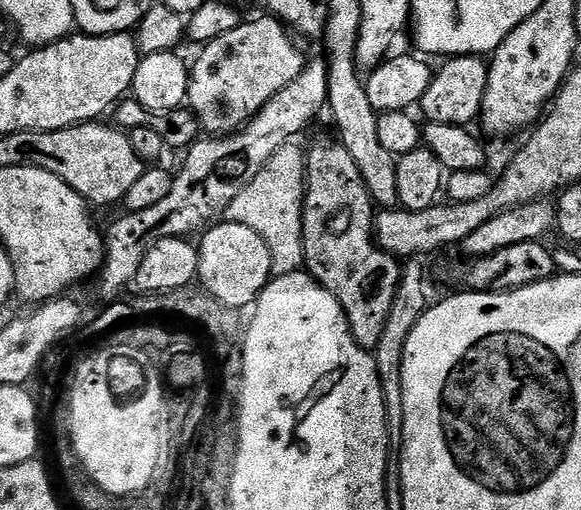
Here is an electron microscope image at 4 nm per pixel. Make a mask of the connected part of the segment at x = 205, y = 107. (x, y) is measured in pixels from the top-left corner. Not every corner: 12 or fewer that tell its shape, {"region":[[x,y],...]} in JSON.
{"region":[[247,20],[205,42],[188,105],[237,133],[302,73],[291,30]]}

